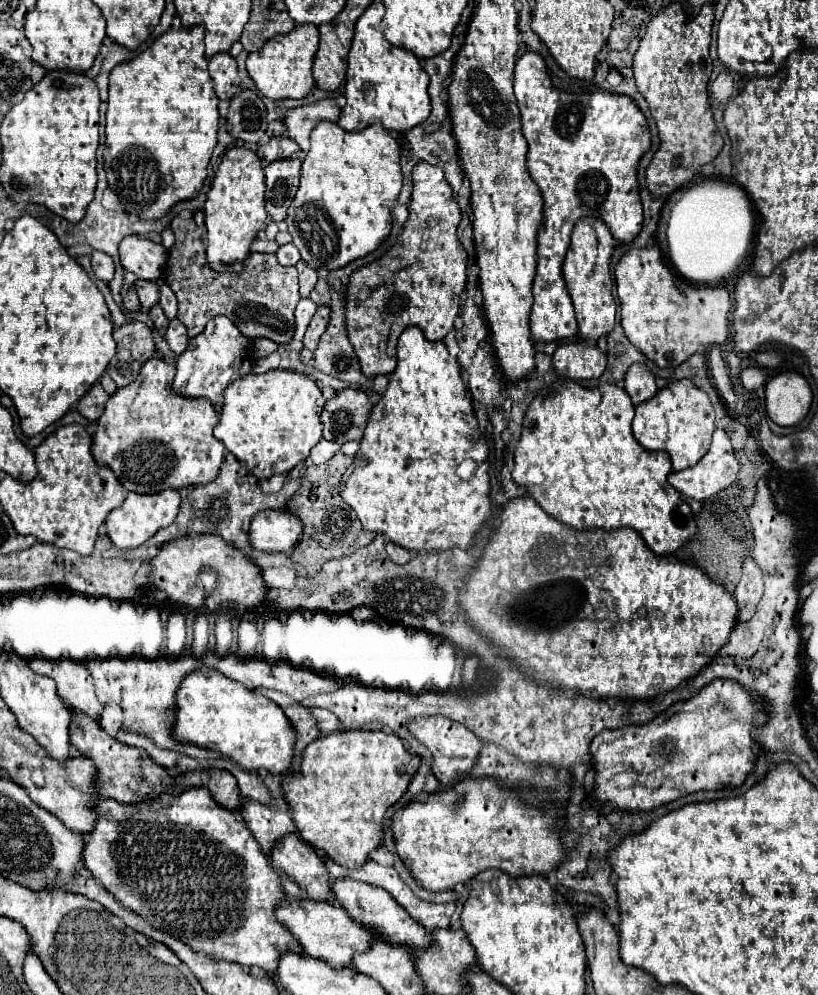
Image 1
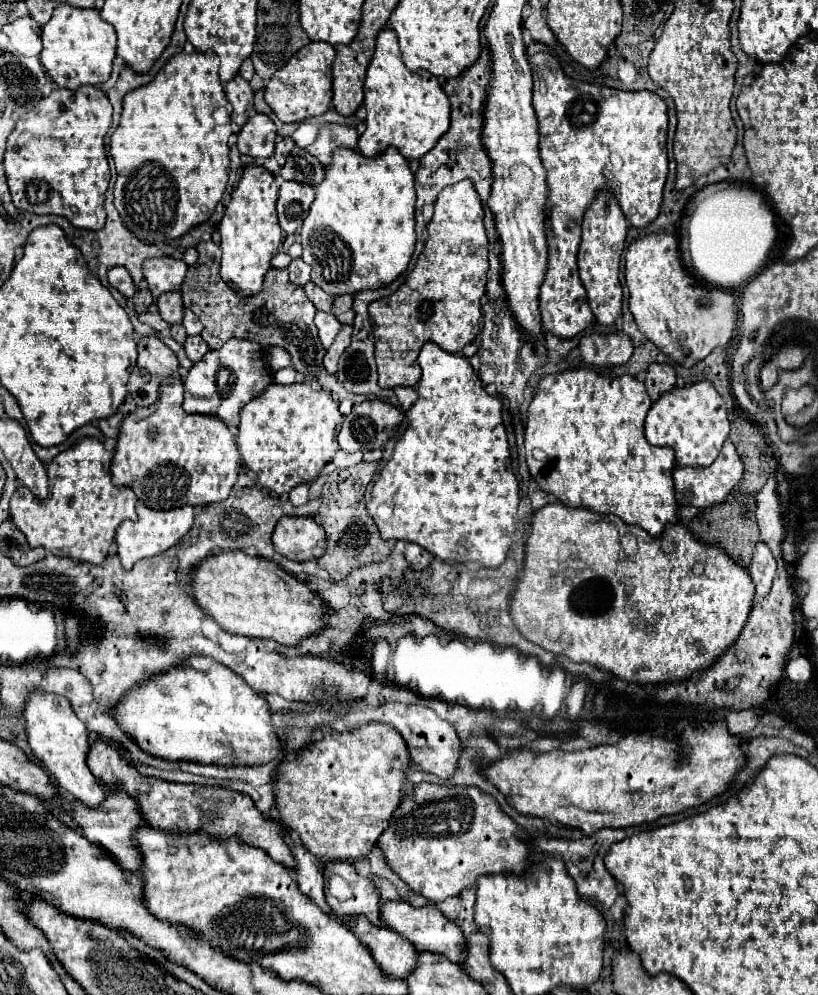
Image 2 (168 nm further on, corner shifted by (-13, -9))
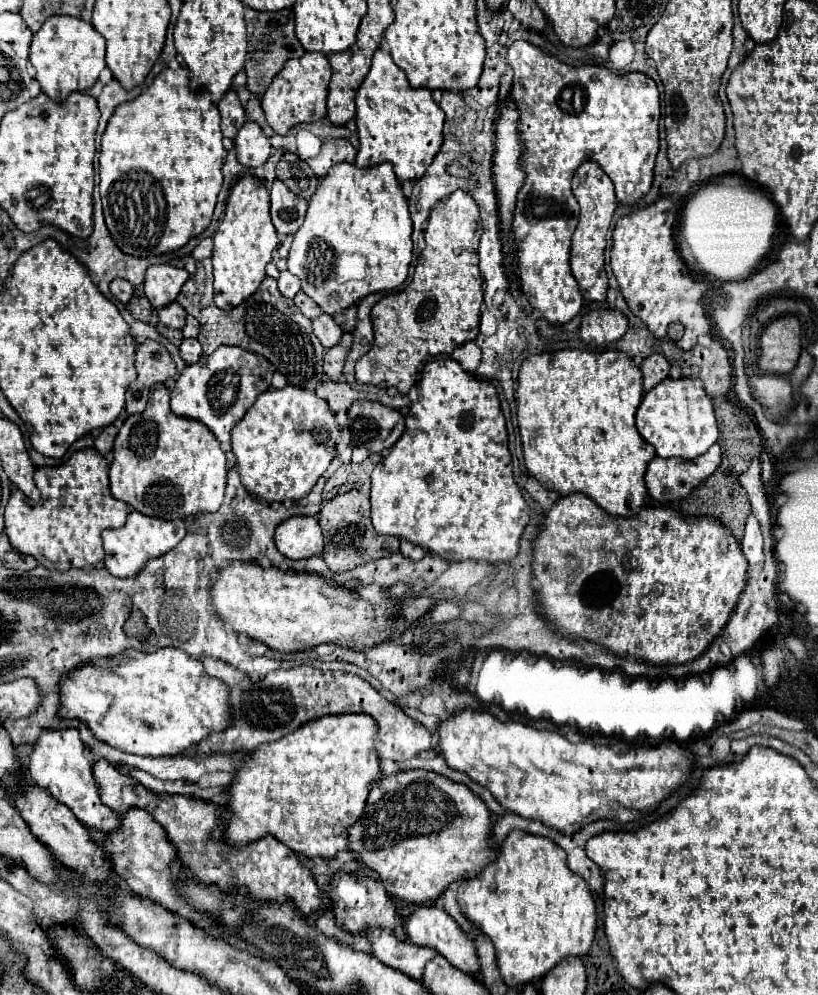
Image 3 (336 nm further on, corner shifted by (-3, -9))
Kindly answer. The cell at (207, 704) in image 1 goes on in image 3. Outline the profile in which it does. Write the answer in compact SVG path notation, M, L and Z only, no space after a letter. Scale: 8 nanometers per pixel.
M162 648L158 652L146 654L138 650L128 650L114 658L102 658L98 662L86 664L86 668L76 668L60 682L62 704L60 716L78 718L90 726L92 734L106 744L138 756L178 756L196 748L206 736L214 732L224 732L234 720L230 712L230 688L220 680L210 676L204 670L204 664L198 658L192 658L180 648Z

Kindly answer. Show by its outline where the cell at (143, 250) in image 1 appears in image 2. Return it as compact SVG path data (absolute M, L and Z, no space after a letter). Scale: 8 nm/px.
M170 256L146 260L144 262L144 278L148 280L154 300L158 300L164 292L180 290L186 270L188 270L188 266L184 260L176 260Z

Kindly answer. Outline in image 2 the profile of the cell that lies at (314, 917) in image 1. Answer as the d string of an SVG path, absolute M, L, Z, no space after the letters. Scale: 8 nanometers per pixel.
M356 920L356 924L350 924L350 930L368 944L374 960L386 974L408 978L416 968L420 952L410 940L402 938L398 932L390 928L380 928L370 920Z

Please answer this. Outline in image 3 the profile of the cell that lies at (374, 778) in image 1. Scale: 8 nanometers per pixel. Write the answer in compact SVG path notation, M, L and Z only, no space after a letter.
M342 714L342 716L322 716L322 720L312 720L310 724L298 728L296 732L280 738L278 742L270 742L270 744L262 744L258 746L250 760L244 762L244 766L238 770L234 782L232 782L232 788L230 788L230 810L232 810L232 816L230 816L230 822L226 824L226 842L230 844L238 844L238 846L246 846L248 842L254 842L266 834L272 834L274 838L278 838L282 844L286 844L290 850L294 850L296 854L304 854L306 858L334 858L340 850L348 850L350 842L348 842L348 828L352 824L356 824L366 808L366 798L368 798L368 792L370 792L370 784L374 780L378 780L378 776L382 776L382 770L380 770L380 758L378 758L378 752L376 752L376 736L378 734L378 724L372 716L366 716L366 714Z

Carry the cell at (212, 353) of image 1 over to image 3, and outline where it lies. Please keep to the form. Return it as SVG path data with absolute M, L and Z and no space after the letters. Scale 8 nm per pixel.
M220 346L210 356L200 356L200 360L196 364L188 364L180 372L180 376L176 378L176 386L172 388L172 402L170 402L172 412L178 414L178 416L186 416L186 418L192 418L192 420L198 420L198 422L206 424L220 442L228 442L232 426L254 404L256 396L270 388L272 374L274 374L274 366L266 358L262 358L258 354L252 354L252 352L246 352L244 348L238 348L238 346Z

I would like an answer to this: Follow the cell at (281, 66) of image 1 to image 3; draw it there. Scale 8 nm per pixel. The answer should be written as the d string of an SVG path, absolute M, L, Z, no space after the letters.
M304 52L304 56L288 60L274 76L268 92L262 94L260 104L264 108L266 120L276 134L286 134L288 128L302 122L316 122L326 116L326 92L330 82L332 70L328 58L322 52Z

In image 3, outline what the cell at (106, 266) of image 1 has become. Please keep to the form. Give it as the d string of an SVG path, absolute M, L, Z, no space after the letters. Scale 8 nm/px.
M116 278L116 280L112 280L112 282L110 282L110 292L112 292L112 296L114 296L114 298L118 298L122 304L126 304L126 302L130 300L130 296L132 296L134 288L132 288L126 280Z

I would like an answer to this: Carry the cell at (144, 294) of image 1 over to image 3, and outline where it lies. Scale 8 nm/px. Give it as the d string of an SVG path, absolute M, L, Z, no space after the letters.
M174 302L174 304L168 304L166 308L160 308L158 310L158 318L168 328L182 328L186 312L184 312L184 308L180 304Z

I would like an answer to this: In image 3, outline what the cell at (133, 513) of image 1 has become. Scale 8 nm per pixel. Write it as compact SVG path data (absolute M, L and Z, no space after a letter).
M132 510L122 528L108 528L102 532L104 550L106 550L104 566L118 578L134 576L146 564L148 558L154 558L154 556L160 556L160 554L172 550L184 538L184 534L186 534L184 520L168 522L168 520L152 518L152 516L142 516L140 512Z

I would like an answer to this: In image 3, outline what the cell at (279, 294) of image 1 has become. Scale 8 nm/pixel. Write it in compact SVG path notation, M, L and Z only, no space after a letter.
M204 258L204 260L198 260L196 272L182 286L182 292L178 294L176 302L182 304L182 308L200 322L198 342L204 354L212 354L220 344L232 344L270 360L278 372L286 374L288 384L292 386L314 390L316 384L324 380L324 372L322 372L324 346L314 336L310 320L306 320L302 312L298 312L292 300L280 294L274 278L266 276L260 288L244 304L230 310L222 310L222 308L216 308L214 304L212 260Z

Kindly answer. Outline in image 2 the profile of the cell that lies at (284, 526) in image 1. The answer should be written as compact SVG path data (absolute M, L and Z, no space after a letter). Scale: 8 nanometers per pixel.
M284 516L284 520L276 524L272 542L282 556L298 562L320 558L326 552L326 532L314 518Z

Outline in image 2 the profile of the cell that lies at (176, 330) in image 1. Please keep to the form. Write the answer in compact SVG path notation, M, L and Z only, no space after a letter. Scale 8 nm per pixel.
M188 336L186 342L184 342L184 350L186 350L186 354L188 354L188 358L190 358L192 362L198 362L210 348L208 348L208 344L202 340L202 336Z

